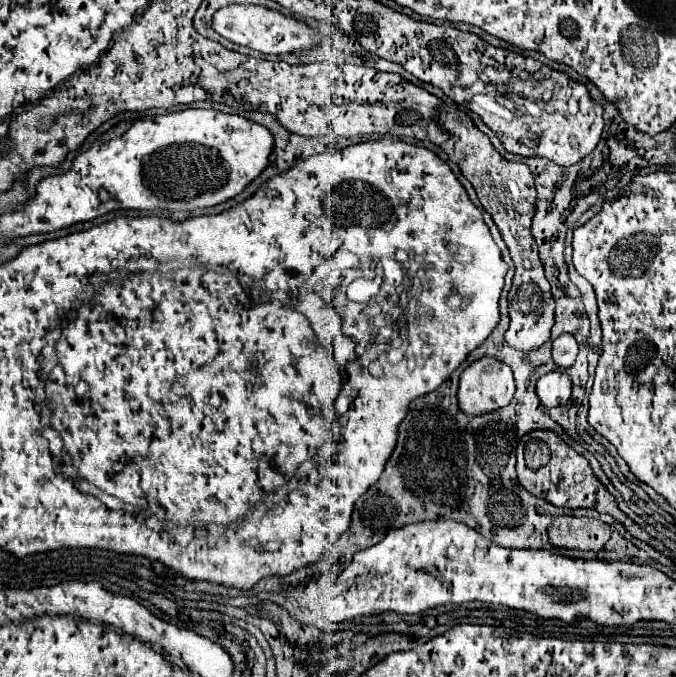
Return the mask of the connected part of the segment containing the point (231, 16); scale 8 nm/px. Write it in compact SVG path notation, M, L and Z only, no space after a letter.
M243 4L225 6L223 10L215 12L213 28L223 38L235 44L253 48L257 52L265 52L265 54L287 54L295 50L313 48L315 44L323 42L323 38L317 32L313 32L307 24L303 24L301 20L295 20L293 16L283 16L281 12L269 10L263 6L243 6Z

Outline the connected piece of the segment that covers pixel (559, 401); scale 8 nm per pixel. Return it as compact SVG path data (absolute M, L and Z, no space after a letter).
M563 370L549 372L537 380L537 396L547 406L563 406L571 396L571 378Z

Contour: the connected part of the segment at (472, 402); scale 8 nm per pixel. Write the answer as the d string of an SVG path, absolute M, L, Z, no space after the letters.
M479 358L467 366L459 380L459 408L469 416L479 416L507 406L515 394L513 372L495 358Z

